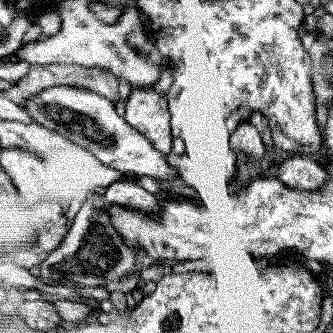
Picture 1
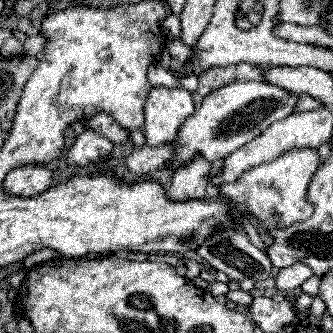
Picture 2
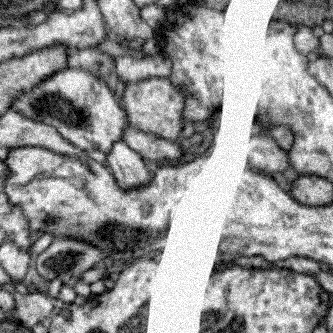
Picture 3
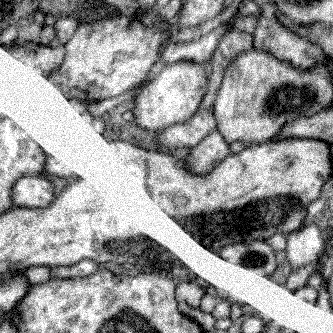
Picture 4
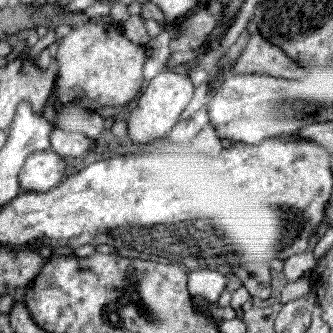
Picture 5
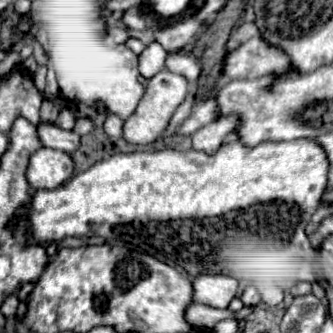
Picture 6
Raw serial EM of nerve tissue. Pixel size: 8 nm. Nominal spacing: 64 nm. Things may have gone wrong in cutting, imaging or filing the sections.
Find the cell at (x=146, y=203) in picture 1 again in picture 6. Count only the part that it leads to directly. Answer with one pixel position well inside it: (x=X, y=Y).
(x=209, y=140)

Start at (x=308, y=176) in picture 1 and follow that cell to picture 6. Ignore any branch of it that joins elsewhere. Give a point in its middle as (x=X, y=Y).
(x=50, y=168)

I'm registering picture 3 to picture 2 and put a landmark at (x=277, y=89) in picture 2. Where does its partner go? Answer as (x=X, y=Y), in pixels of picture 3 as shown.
(x=48, y=87)

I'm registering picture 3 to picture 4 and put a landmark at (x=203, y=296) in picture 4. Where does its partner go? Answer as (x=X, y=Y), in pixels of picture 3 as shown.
(x=88, y=279)

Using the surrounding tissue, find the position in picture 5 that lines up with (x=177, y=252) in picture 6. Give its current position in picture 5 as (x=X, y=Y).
(x=179, y=250)

